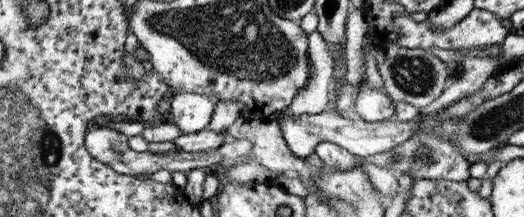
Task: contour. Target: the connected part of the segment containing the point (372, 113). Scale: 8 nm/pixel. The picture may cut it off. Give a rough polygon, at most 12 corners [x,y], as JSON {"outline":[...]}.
{"outline":[[371,86],[359,88],[351,109],[365,122],[394,118],[393,102]]}

